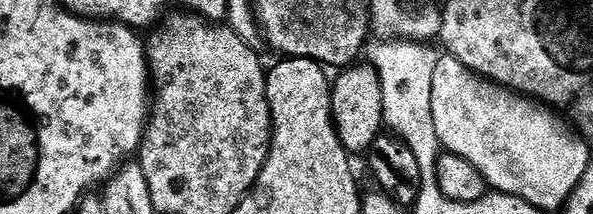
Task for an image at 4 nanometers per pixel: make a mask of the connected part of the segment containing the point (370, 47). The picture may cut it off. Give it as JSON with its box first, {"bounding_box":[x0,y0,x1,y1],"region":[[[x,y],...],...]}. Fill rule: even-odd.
{"bounding_box":[363,38,442,193],"region":[[[369,38],[363,49],[363,58],[378,70],[387,124],[400,129],[399,134],[415,153],[421,169],[420,189],[434,189],[434,193],[442,193],[437,164],[442,153],[442,144],[436,131],[432,109],[432,81],[440,55],[429,44],[408,39],[396,40]]]}

